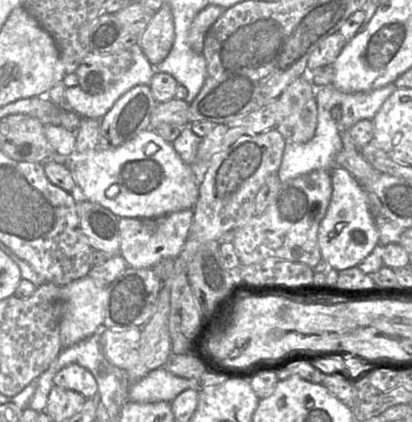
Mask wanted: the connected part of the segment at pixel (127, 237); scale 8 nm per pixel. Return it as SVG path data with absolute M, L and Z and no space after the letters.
M193 209L156 218L120 218L120 255L128 267L152 268L162 260L174 259L181 252L193 220Z

